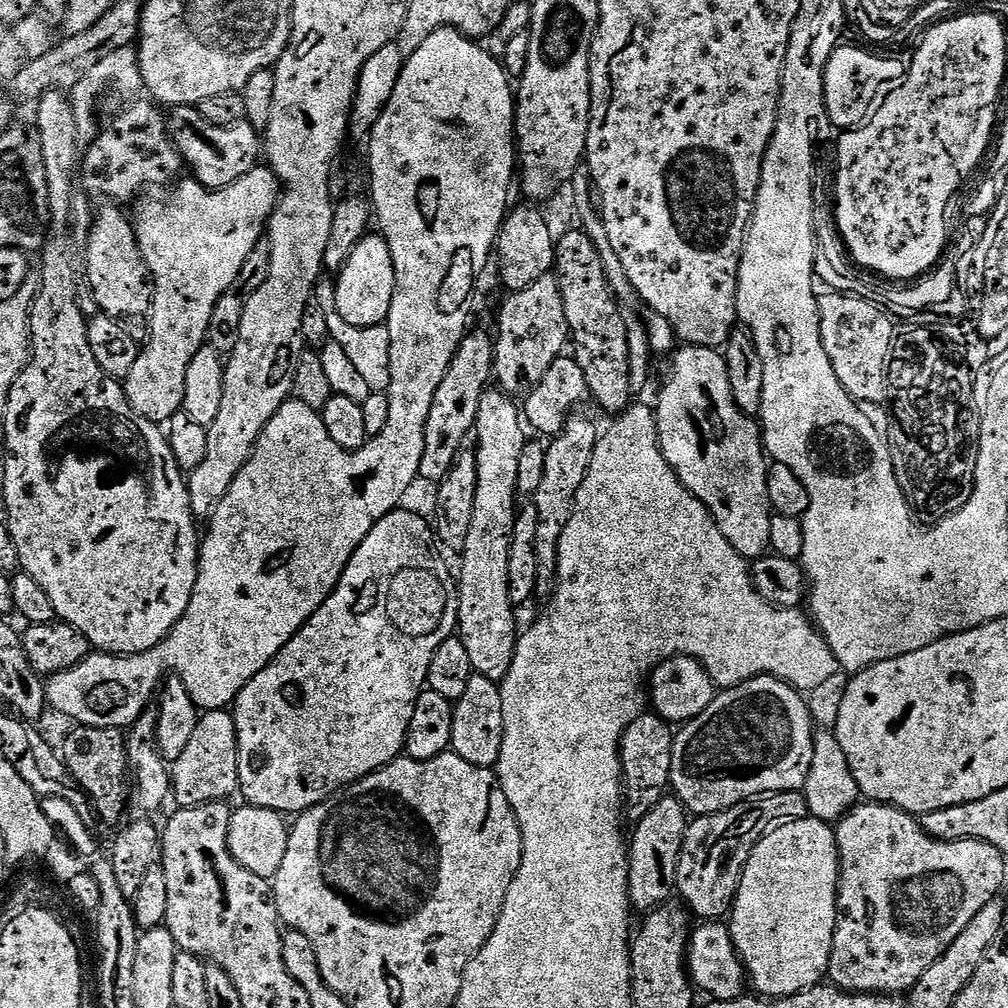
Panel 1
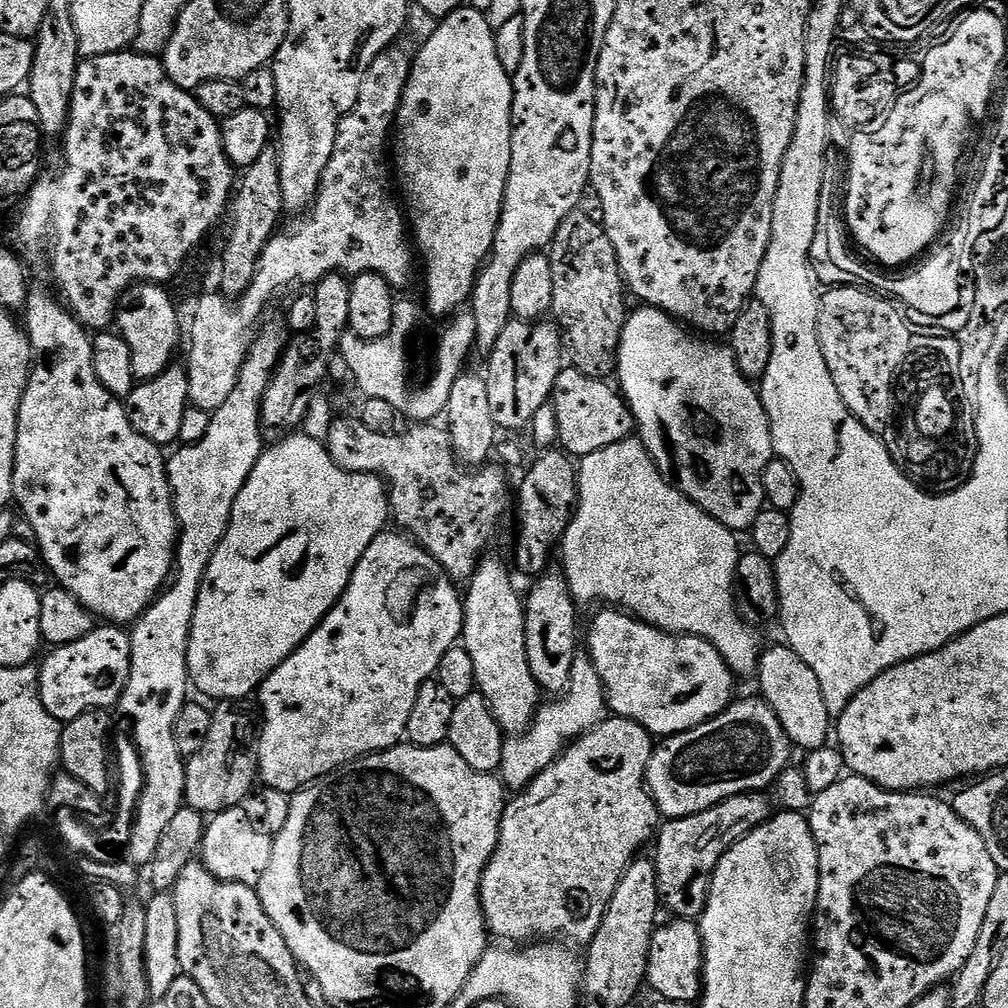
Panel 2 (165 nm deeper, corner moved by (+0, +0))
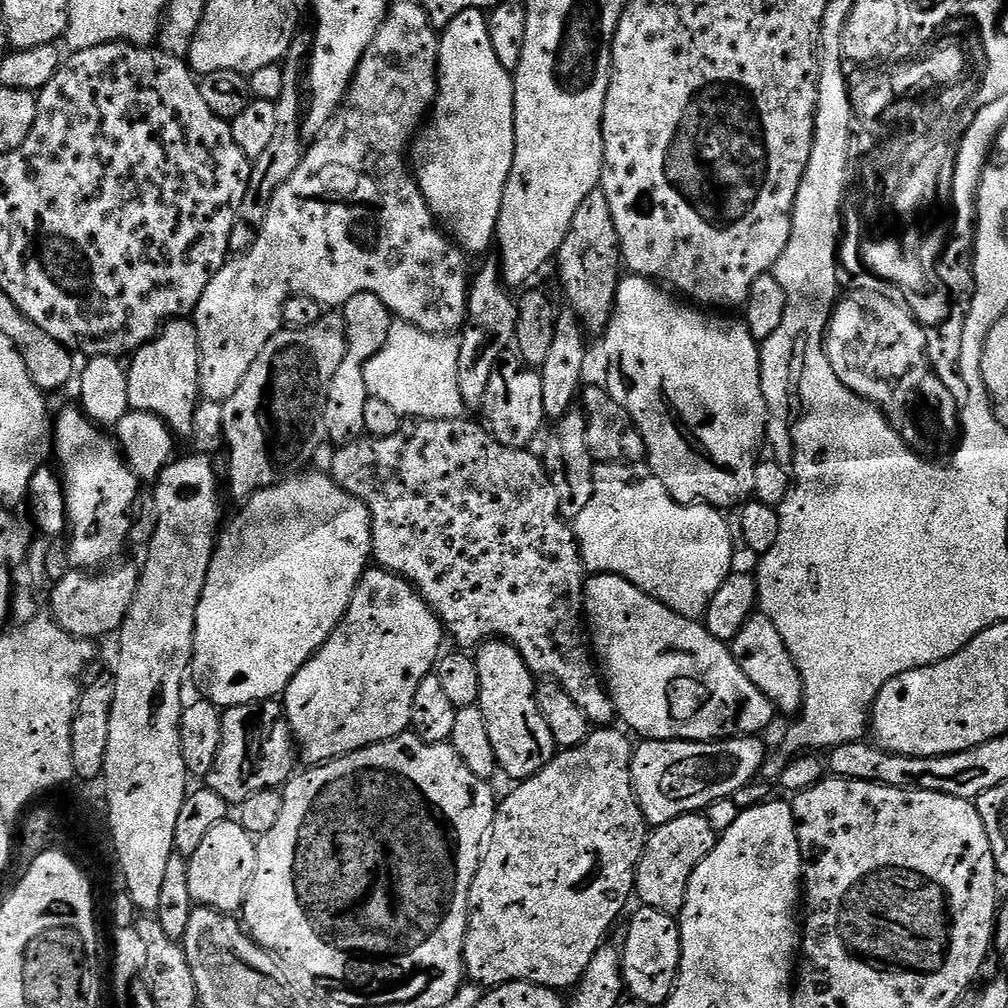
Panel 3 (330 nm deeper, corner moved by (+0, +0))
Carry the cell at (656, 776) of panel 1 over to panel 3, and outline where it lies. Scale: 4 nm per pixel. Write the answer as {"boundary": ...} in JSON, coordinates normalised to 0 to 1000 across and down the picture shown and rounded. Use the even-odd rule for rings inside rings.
{"boundary":[[[595,720],[584,725],[583,731],[573,740],[553,745],[534,768],[525,774],[517,774],[504,791],[492,799],[492,811],[488,824],[482,834],[482,840],[476,850],[476,858],[470,867],[464,892],[464,926],[460,932],[460,962],[467,975],[477,978],[495,978],[497,976],[537,976],[553,982],[567,982],[574,977],[581,958],[589,950],[595,938],[604,932],[603,924],[607,916],[619,905],[619,900],[629,889],[631,880],[631,860],[639,846],[639,836],[643,833],[645,818],[640,813],[635,798],[631,794],[631,785],[627,779],[628,735],[623,735],[611,720]]]}

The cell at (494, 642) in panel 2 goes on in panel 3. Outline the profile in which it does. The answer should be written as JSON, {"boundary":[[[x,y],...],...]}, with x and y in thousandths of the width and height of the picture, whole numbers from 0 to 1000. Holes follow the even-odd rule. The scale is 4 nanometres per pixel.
{"boundary":[[[489,633],[480,636],[470,647],[474,661],[474,673],[478,676],[478,688],[474,701],[478,704],[478,712],[482,712],[482,724],[486,724],[486,736],[490,739],[492,757],[497,767],[508,773],[508,776],[525,774],[534,764],[538,764],[548,755],[554,743],[550,736],[550,728],[546,728],[546,720],[542,720],[542,712],[538,712],[538,704],[534,704],[532,695],[533,672],[522,661],[515,643],[503,635]]]}

